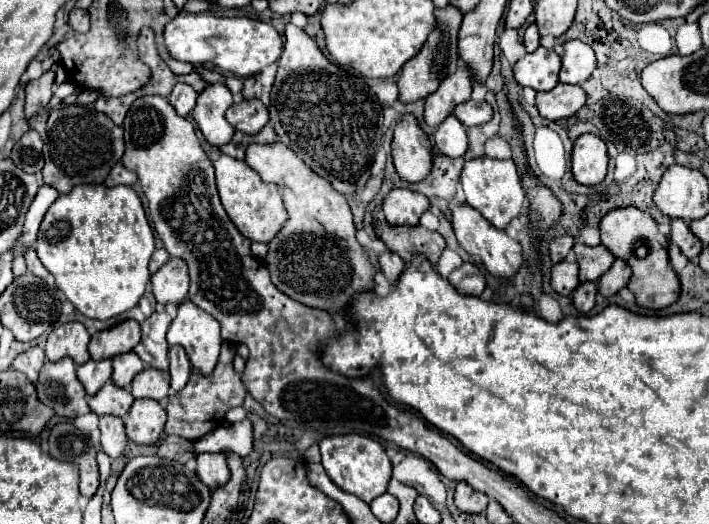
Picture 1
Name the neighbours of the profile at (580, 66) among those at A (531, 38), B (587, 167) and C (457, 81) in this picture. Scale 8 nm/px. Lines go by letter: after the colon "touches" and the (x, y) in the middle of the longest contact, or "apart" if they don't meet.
A: apart
B: apart
C: apart

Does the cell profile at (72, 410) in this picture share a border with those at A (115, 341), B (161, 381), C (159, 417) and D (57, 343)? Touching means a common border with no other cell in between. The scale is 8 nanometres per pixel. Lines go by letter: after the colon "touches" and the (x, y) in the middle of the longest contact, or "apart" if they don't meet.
A: apart
B: apart
C: apart
D: touches (63, 357)

